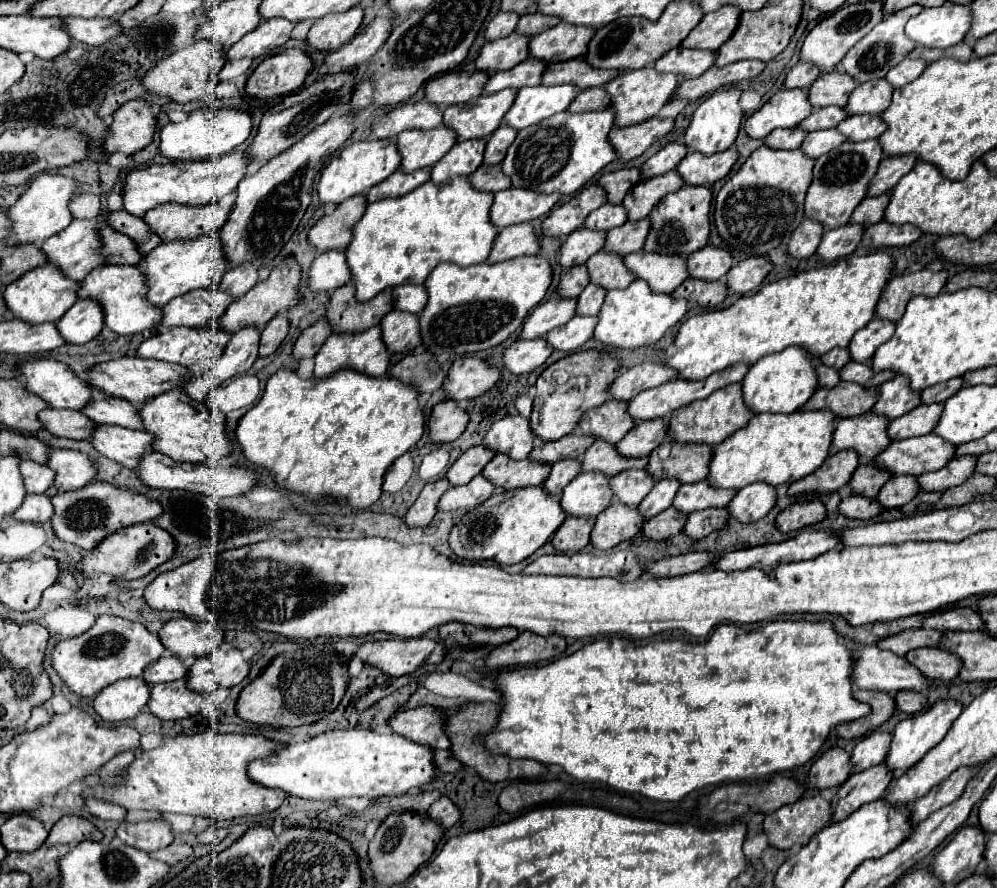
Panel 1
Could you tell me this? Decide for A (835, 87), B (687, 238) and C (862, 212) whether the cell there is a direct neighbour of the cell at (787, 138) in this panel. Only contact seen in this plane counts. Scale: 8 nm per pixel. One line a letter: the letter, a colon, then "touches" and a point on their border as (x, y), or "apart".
A: apart
B: apart
C: apart

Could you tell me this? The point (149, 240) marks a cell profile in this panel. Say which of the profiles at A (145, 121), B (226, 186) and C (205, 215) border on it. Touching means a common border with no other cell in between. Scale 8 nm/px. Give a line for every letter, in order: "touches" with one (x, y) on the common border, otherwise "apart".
A: apart
B: touches (132, 214)
C: touches (151, 230)

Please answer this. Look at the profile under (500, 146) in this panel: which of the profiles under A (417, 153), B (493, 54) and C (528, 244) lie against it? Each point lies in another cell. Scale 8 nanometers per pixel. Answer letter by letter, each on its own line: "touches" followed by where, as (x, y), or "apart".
A: apart
B: apart
C: apart

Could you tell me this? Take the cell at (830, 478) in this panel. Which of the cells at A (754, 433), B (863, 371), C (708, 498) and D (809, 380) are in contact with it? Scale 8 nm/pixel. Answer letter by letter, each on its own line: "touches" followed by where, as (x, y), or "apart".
A: touches (811, 472)
B: apart
C: apart
D: apart

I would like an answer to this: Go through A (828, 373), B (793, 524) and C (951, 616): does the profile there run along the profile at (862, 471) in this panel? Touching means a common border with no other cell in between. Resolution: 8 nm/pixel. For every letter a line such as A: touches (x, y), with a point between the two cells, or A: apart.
A: apart
B: apart
C: apart

